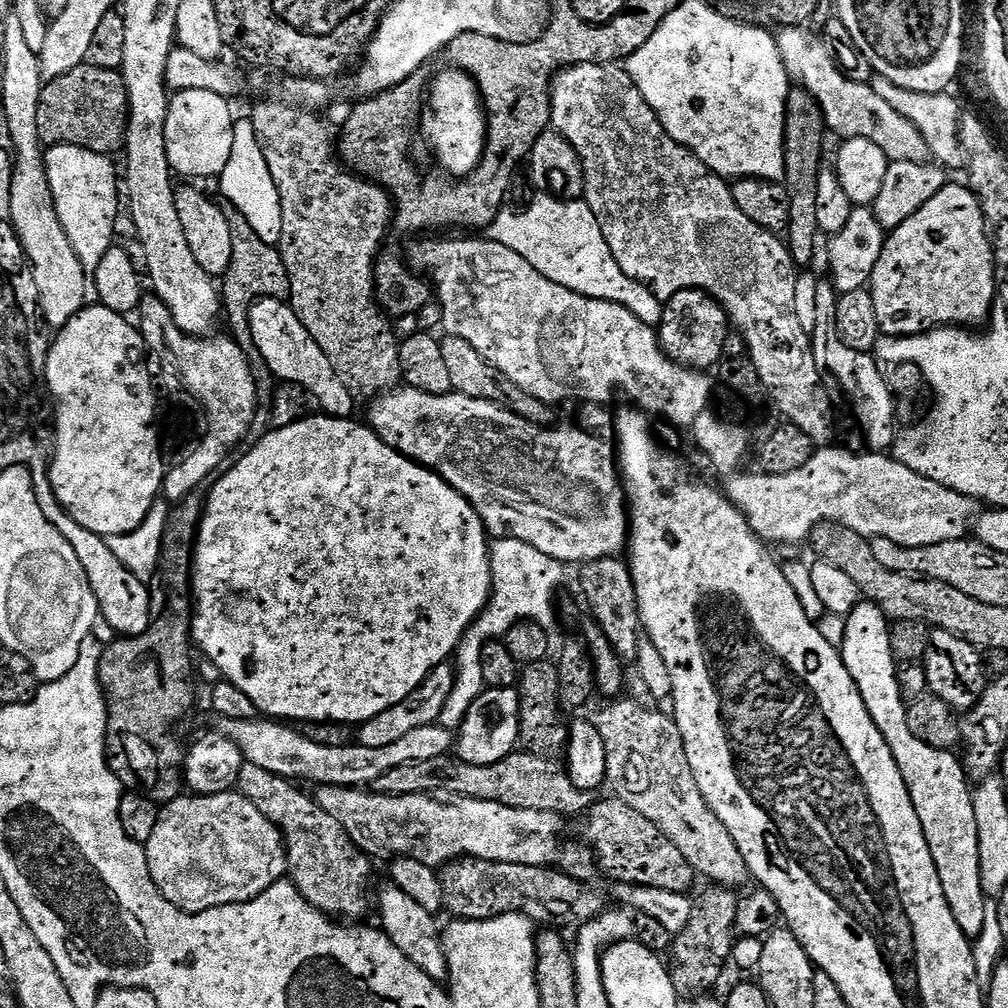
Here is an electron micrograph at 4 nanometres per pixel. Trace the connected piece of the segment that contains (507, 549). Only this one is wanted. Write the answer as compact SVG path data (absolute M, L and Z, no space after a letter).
M497 539L491 545L492 553L492 596L488 600L488 605L484 607L480 617L468 628L460 645L454 653L454 667L457 677L464 676L480 676L480 651L488 640L503 638L510 630L510 626L514 626L519 620L533 620L535 624L541 624L542 627L551 629L552 623L558 620L558 612L554 605L557 603L556 591L560 588L560 583L564 580L565 565L560 561L550 558L550 554L542 554L542 550L534 550L534 546L530 546L521 540L505 540Z

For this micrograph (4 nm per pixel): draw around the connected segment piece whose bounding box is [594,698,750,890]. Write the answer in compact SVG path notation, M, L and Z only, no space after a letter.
M624 699L605 703L608 705L594 717L598 734L602 734L602 746L606 746L607 787L616 791L615 799L634 806L642 818L650 818L678 846L697 877L705 876L708 882L722 888L740 890L750 880L746 858L742 858L742 850L738 850L730 830L722 826L706 798L702 798L675 719L636 700Z

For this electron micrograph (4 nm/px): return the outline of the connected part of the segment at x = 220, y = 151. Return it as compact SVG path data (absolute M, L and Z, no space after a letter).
M186 90L175 93L169 99L169 110L165 122L166 158L177 177L180 176L212 176L219 178L222 170L226 170L226 162L230 162L230 152L234 150L234 115L225 97L214 94L210 90Z

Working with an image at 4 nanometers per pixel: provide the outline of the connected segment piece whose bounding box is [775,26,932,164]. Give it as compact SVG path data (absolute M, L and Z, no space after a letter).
M804 26L782 28L775 37L789 81L795 82L816 99L829 133L837 132L844 140L866 138L866 142L874 142L874 146L886 154L889 162L927 164L932 160L926 140L918 134L918 128L908 118L902 118L894 106L874 94L871 83L859 84L846 78L842 69L832 61L828 45L815 31Z

